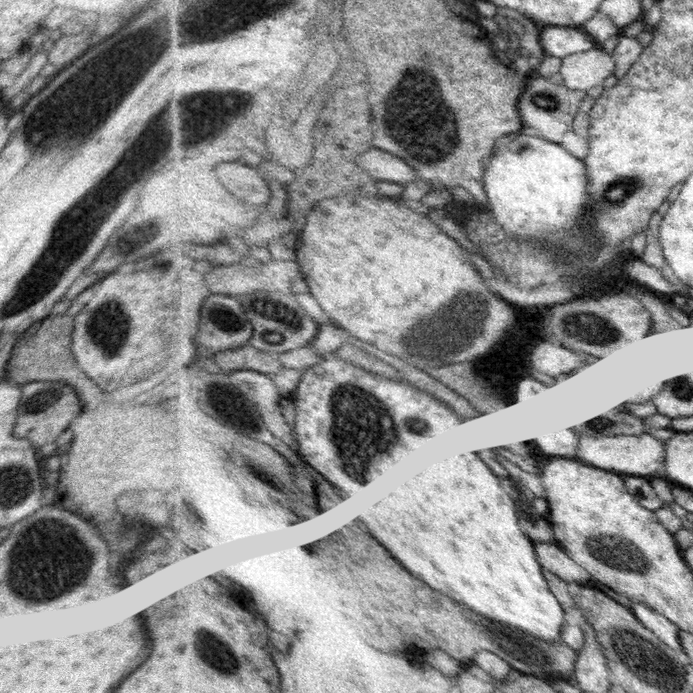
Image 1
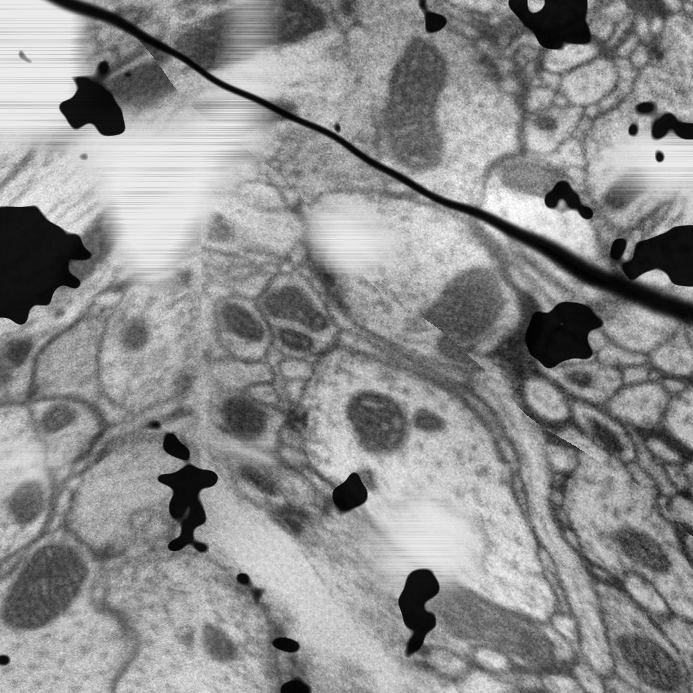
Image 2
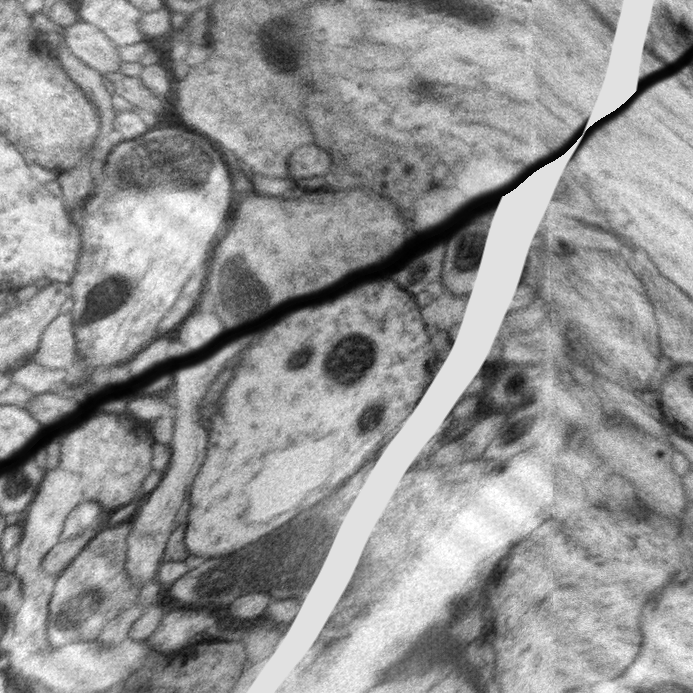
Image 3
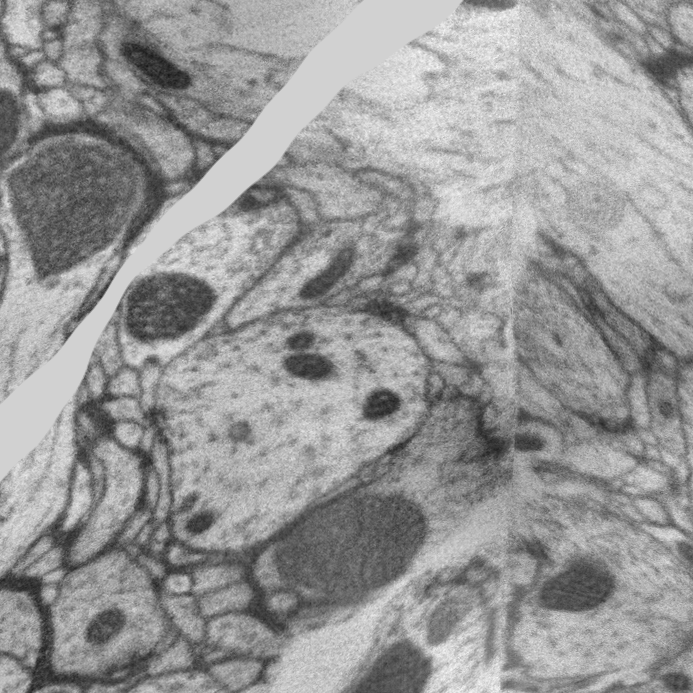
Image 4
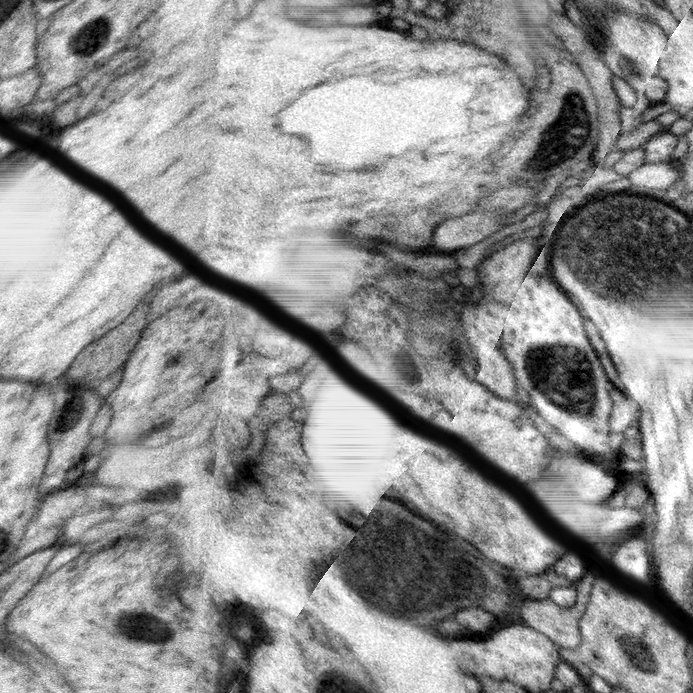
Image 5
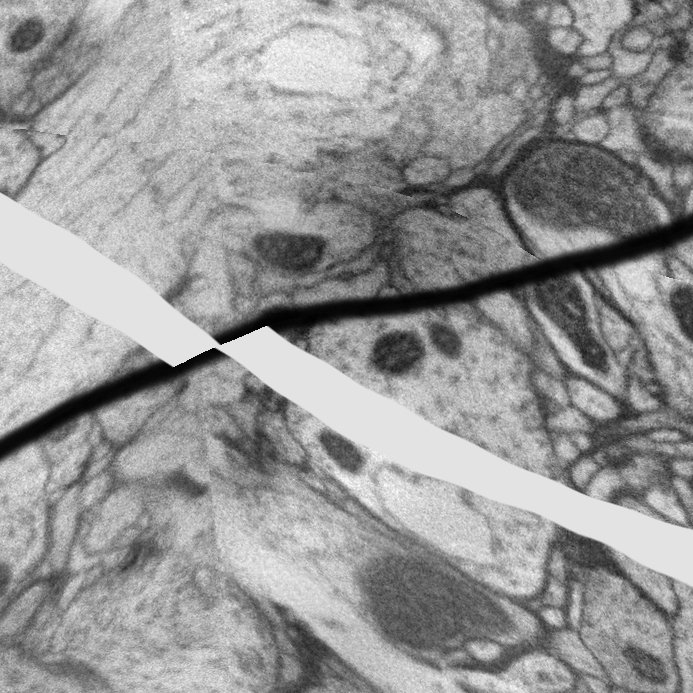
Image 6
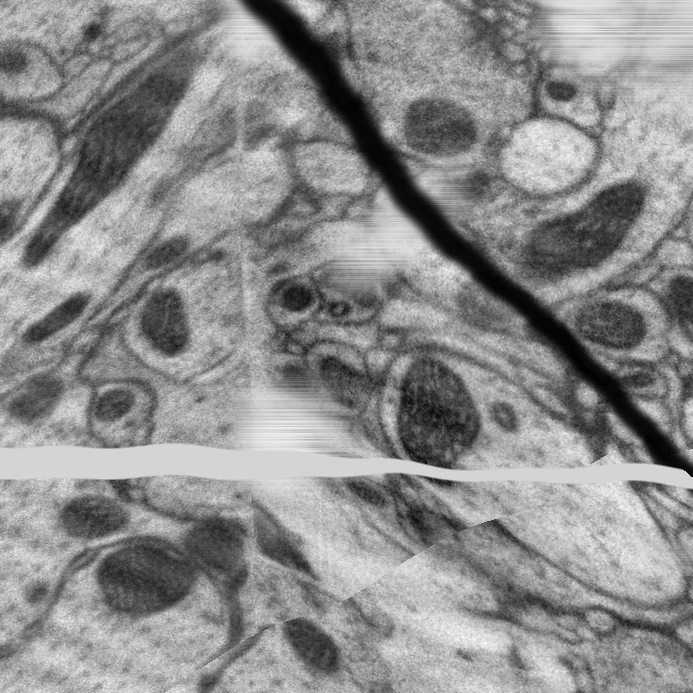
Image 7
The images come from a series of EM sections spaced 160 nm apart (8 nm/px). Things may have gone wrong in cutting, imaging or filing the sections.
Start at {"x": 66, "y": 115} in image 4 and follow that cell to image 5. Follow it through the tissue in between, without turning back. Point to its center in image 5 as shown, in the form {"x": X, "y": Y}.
{"x": 654, "y": 177}

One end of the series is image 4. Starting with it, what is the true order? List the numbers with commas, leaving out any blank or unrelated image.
4, 5, 6, 3, 2, 1, 7

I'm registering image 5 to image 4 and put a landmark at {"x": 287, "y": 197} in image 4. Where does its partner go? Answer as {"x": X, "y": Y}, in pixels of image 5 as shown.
{"x": 438, "y": 265}

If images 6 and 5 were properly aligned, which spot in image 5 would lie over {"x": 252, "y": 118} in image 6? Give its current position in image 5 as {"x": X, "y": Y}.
{"x": 282, "y": 167}

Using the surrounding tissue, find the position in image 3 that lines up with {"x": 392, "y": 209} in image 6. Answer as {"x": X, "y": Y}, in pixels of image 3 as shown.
{"x": 370, "y": 195}

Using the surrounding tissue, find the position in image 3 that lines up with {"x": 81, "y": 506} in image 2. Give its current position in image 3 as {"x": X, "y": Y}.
{"x": 671, "y": 473}

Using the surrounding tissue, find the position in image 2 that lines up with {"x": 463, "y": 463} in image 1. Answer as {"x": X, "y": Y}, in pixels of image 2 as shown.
{"x": 474, "y": 450}

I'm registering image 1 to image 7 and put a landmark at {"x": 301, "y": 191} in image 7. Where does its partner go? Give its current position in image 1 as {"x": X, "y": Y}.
{"x": 235, "y": 218}

